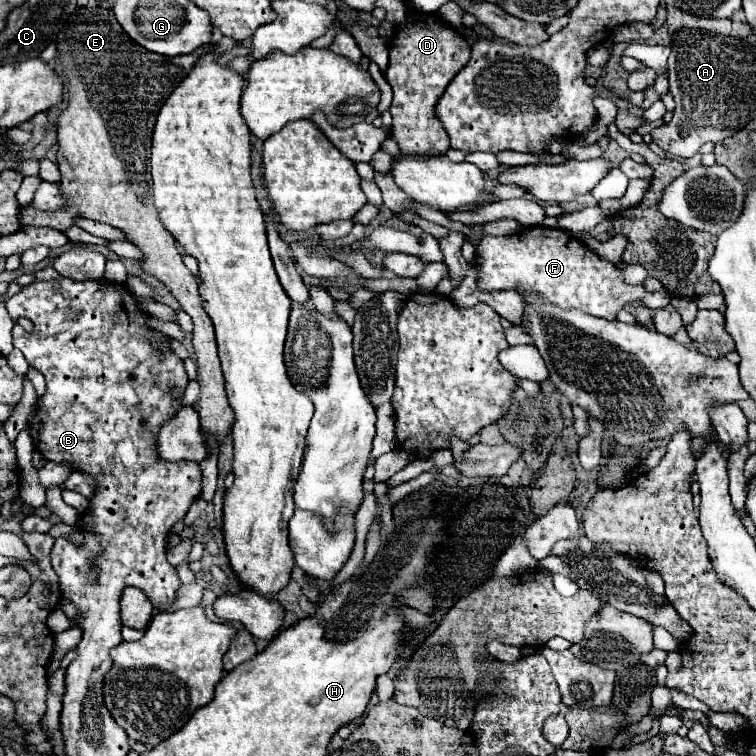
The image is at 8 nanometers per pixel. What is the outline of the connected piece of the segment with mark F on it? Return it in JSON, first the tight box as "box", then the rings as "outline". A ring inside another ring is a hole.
{"box":[478,227,671,319],"outline":[[[530,227],[512,235],[486,235],[480,243],[478,257],[484,259],[482,279],[478,281],[482,291],[516,287],[540,291],[540,297],[562,309],[580,309],[604,319],[616,319],[616,313],[630,301],[649,300],[650,309],[662,308],[671,302],[665,290],[650,293],[642,285],[622,283],[620,271],[612,263],[602,261],[582,241],[562,229]]]}

